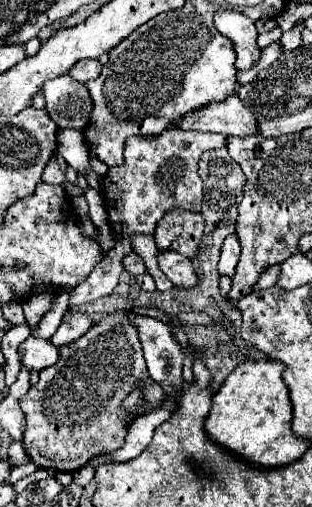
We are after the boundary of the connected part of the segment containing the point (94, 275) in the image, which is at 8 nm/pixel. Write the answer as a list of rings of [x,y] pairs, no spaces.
[[[169,129],[159,137],[131,137],[125,145],[125,163],[119,167],[111,167],[105,177],[101,177],[103,185],[103,201],[109,213],[109,225],[113,235],[117,237],[117,245],[103,257],[99,265],[89,273],[89,277],[71,293],[69,307],[77,307],[89,301],[95,301],[103,295],[109,295],[123,271],[123,257],[131,253],[129,237],[133,233],[155,231],[157,221],[171,209],[187,209],[201,211],[203,201],[203,181],[197,175],[197,163],[201,155],[209,149],[222,148],[225,135],[220,133],[195,133]]]

